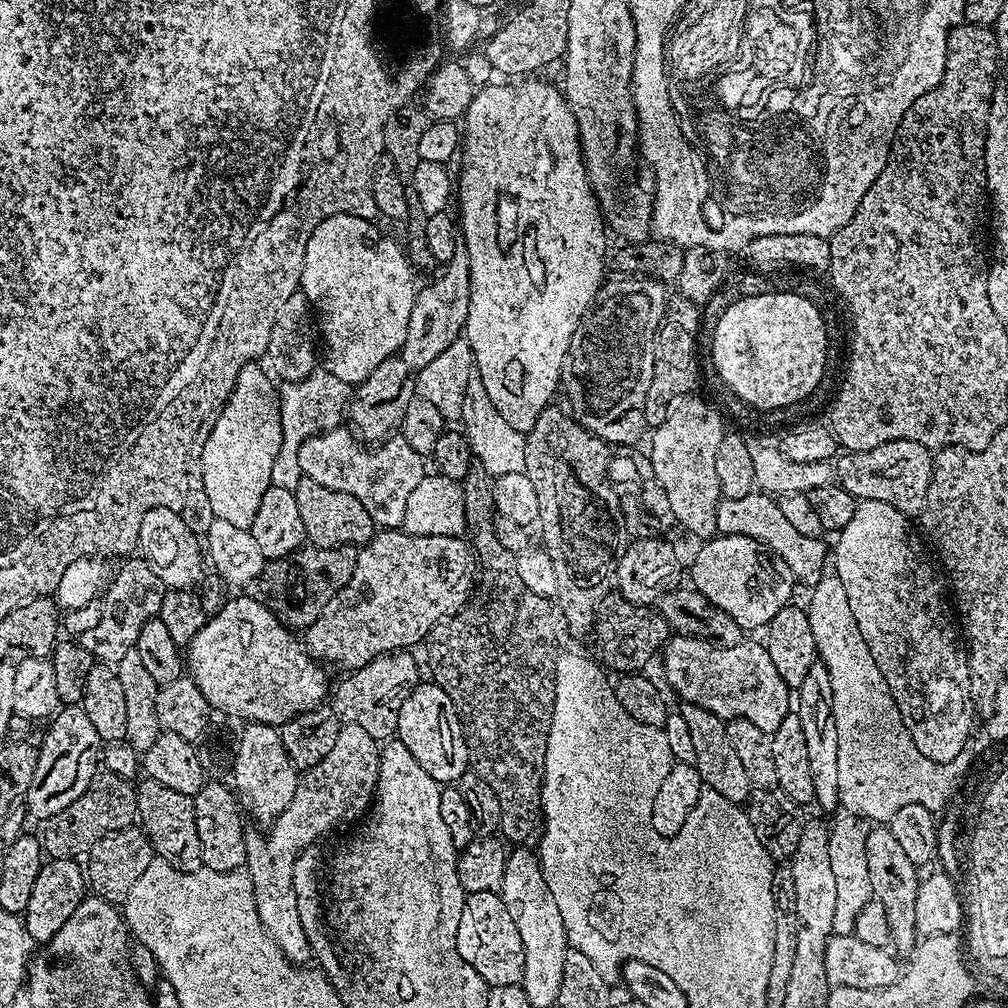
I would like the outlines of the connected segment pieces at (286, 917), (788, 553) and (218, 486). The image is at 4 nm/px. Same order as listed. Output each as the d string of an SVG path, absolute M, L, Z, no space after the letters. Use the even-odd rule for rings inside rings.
M353 724L343 725L336 735L333 749L318 762L318 765L303 771L292 801L286 806L286 810L280 813L267 827L268 834L259 850L253 849L248 853L248 861L244 868L252 882L252 893L256 899L260 924L273 943L293 962L299 962L299 960L310 956L308 936L304 933L304 927L296 909L295 885L298 859L306 850L304 849L306 846L326 837L328 832L356 821L361 815L362 818L369 811L370 801L376 795L380 750L381 745L374 738L370 738L370 734L366 734L366 730Z
M759 490L746 494L746 498L721 499L720 503L716 506L715 531L720 534L749 536L752 540L763 545L763 547L765 544L766 547L773 548L780 555L781 562L794 575L801 576L804 580L809 579L808 581L811 581L821 571L819 568L824 564L824 548L819 544L821 541L810 536L798 534L786 522L786 518L782 518L782 510L779 503L771 495Z
M259 363L247 364L240 371L232 395L219 409L218 415L211 421L203 437L204 449L198 452L202 478L205 482L206 497L215 519L225 520L230 526L251 529L254 513L258 511L258 502L262 494L272 484L271 468L273 453L268 453L264 440L260 437L260 407L264 404L264 395L270 388L266 374L260 371Z

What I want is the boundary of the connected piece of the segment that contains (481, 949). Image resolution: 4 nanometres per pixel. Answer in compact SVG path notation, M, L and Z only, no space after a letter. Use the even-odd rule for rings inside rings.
M472 892L465 895L458 943L460 957L478 970L489 989L499 990L523 981L526 954L522 954L522 938L499 894Z

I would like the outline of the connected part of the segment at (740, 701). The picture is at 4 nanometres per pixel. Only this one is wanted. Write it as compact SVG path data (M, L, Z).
M673 635L673 640L662 648L664 676L669 686L681 696L681 701L710 710L710 714L725 722L754 722L758 730L769 734L778 730L782 718L790 715L790 689L782 682L778 670L774 670L767 647L763 643L747 642L721 646L711 639L699 640L692 635Z

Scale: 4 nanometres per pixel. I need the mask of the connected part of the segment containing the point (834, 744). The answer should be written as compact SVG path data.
M819 658L806 670L802 682L794 689L794 715L800 719L800 729L806 742L806 762L810 766L810 778L814 778L815 803L824 808L836 808L840 803L838 794L838 736L832 721L832 687L826 666Z

